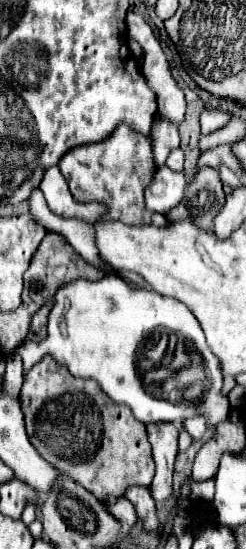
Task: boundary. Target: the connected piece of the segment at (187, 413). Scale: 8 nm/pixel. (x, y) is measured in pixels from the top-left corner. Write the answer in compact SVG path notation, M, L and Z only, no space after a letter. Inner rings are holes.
M118 275L104 277L100 281L72 281L60 287L54 295L54 307L48 315L48 337L42 343L25 343L20 346L18 353L22 355L23 373L38 363L44 355L56 357L74 377L94 379L100 383L104 393L112 397L116 403L124 403L132 409L134 417L142 423L156 421L180 421L186 417L194 417L202 413L208 421L208 429L214 433L220 423L230 417L230 401L222 391L220 377L220 361L206 345L206 337L192 313L184 303L168 297L160 297L158 293L136 289L124 283ZM170 343L192 343L206 365L208 371L208 389L198 401L182 401L171 403L164 399L156 399L148 395L142 383L140 373L140 351L164 351L164 345Z

